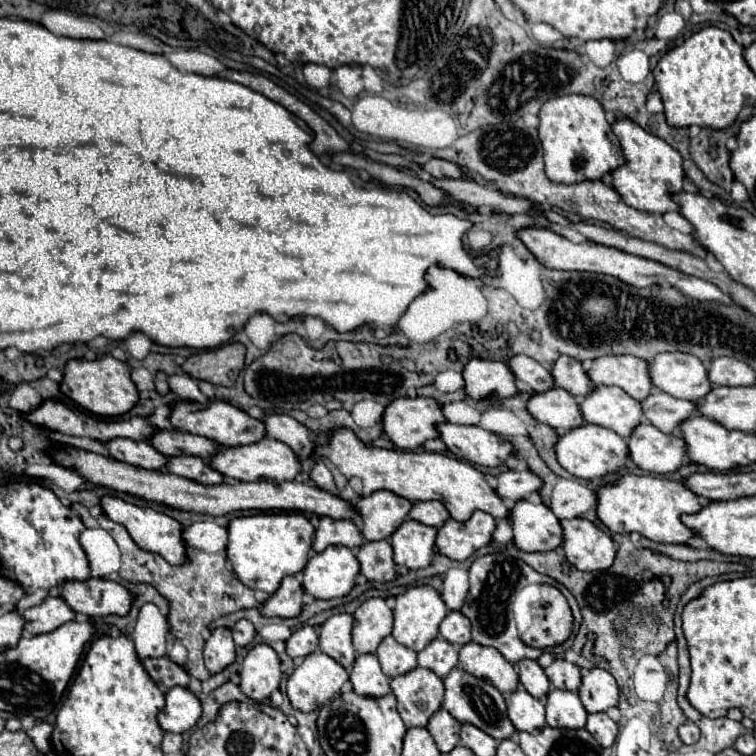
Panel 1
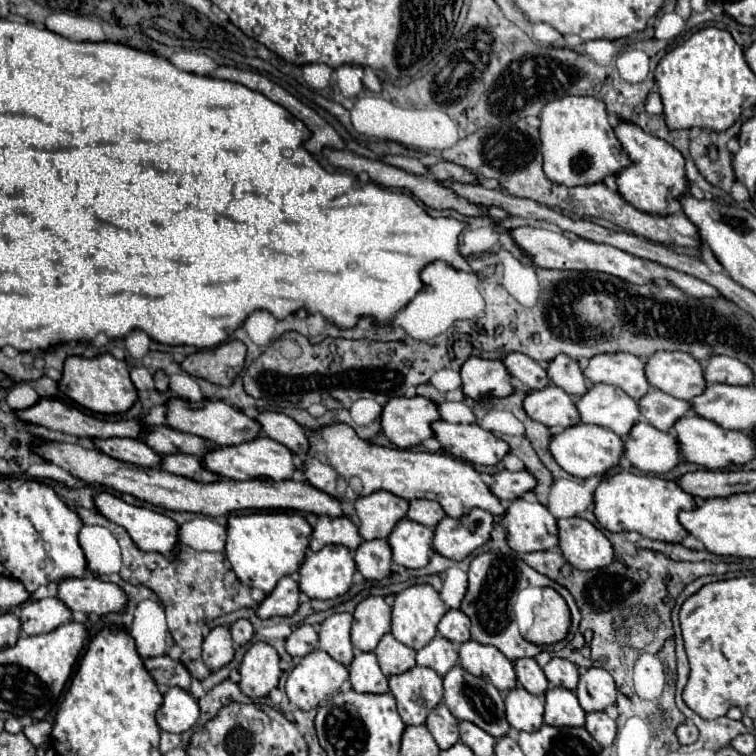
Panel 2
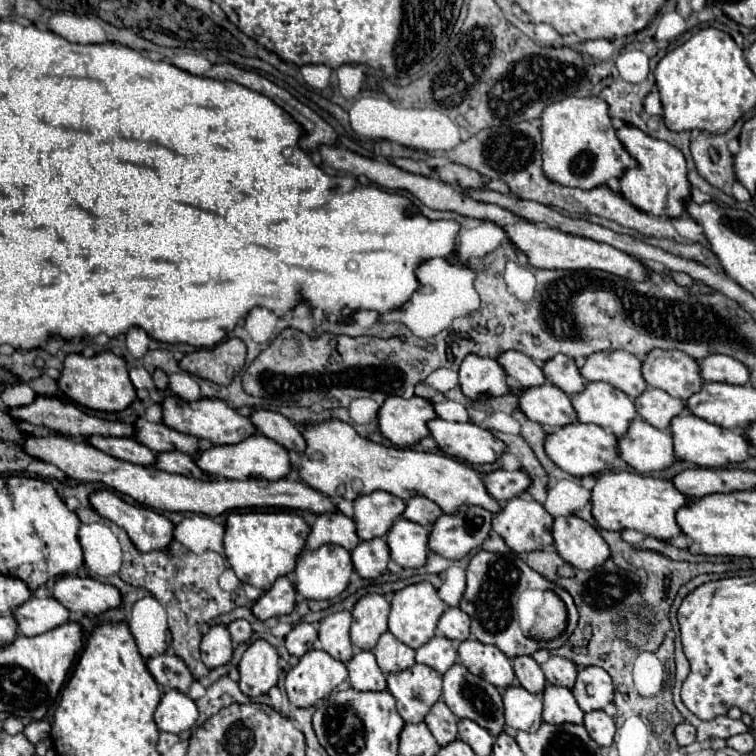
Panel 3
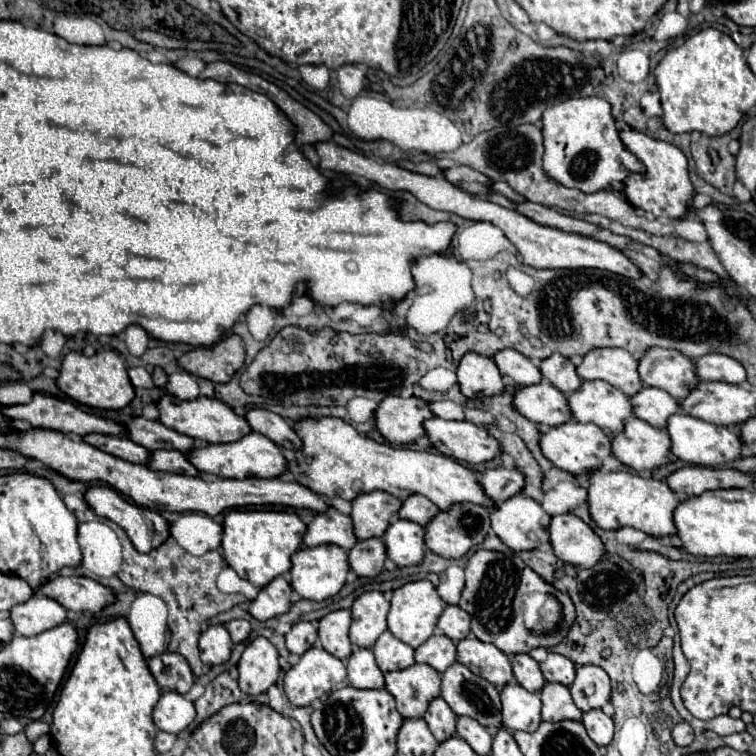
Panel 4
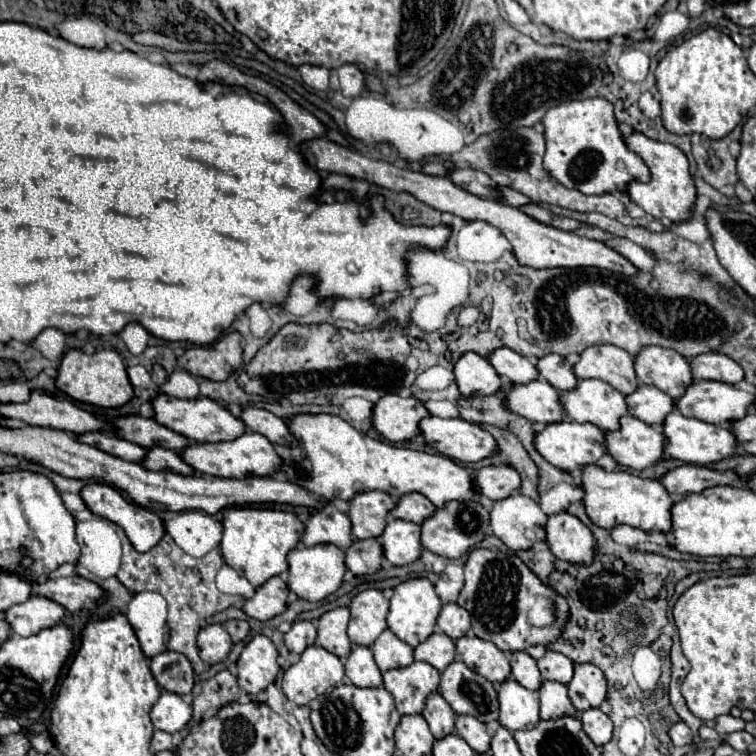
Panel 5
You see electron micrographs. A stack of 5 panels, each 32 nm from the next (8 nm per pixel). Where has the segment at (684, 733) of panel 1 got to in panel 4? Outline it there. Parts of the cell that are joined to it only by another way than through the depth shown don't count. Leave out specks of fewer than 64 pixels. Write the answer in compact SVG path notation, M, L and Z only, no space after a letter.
M682 722L682 724L676 724L674 730L672 730L672 738L678 746L690 746L692 740L694 740L694 732L692 732L692 726L688 722Z

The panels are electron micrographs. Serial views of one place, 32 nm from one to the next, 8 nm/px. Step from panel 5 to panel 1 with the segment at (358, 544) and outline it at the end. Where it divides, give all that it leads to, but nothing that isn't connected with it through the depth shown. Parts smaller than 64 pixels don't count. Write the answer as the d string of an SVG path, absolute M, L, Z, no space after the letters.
M388 540L366 542L358 548L356 558L362 566L362 574L372 582L392 582L396 578L396 564L392 560L392 546Z

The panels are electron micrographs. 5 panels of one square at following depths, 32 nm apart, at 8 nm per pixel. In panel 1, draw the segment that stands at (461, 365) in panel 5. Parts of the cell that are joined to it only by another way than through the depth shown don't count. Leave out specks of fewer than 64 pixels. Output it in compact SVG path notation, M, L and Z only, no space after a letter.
M472 358L464 368L466 394L474 400L482 398L512 398L518 394L516 378L506 362L490 362Z

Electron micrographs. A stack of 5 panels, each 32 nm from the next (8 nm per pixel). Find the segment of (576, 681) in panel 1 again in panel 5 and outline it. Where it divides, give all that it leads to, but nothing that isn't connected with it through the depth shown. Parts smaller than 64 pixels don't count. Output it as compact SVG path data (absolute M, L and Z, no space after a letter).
M548 650L542 660L538 660L538 668L540 668L544 680L554 680L560 684L568 684L572 680L572 672L574 672L572 660L566 658L564 654L552 652L552 650Z

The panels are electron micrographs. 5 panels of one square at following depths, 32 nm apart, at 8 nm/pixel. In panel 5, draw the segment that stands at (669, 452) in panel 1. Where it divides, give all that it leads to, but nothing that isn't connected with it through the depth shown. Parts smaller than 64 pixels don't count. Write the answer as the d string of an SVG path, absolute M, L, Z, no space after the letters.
M634 416L620 420L620 430L606 432L608 454L622 466L644 470L664 458L666 436L660 428L654 428Z

